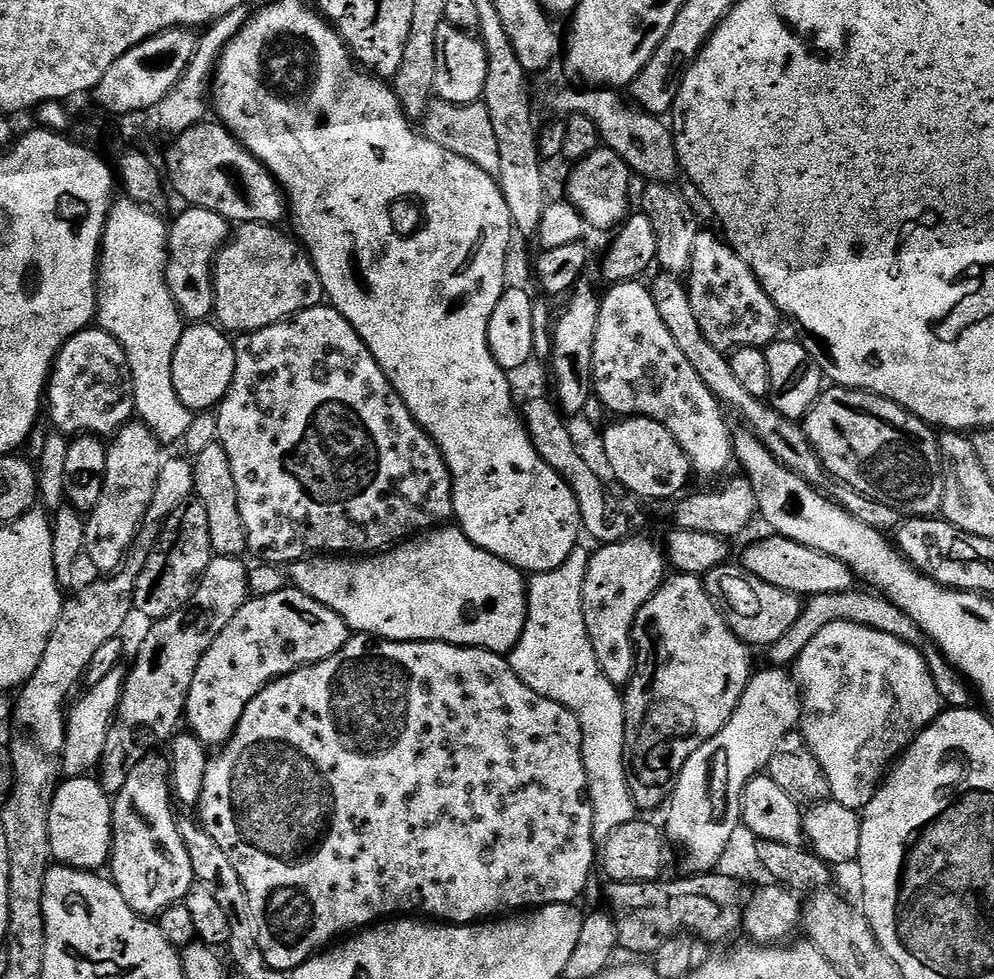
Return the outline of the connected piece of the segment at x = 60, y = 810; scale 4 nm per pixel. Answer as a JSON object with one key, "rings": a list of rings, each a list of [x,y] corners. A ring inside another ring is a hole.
{"rings":[[[91,775],[65,779],[57,788],[50,806],[50,846],[52,858],[65,868],[100,870],[109,863],[112,852],[113,801]]]}

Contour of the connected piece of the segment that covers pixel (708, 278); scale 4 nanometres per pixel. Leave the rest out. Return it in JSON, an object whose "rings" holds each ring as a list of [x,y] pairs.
{"rings":[[[702,230],[694,238],[692,266],[686,273],[690,294],[690,307],[702,334],[718,351],[731,354],[737,348],[767,348],[781,335],[782,313],[776,303],[762,290],[752,267],[732,250],[727,239],[708,230]]]}

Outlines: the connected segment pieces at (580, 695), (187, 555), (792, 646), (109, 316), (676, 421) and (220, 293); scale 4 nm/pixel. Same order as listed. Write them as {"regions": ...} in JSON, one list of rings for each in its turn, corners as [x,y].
{"regions":[[[[577,547],[570,558],[562,562],[562,566],[549,572],[537,572],[527,581],[528,617],[518,642],[512,647],[510,663],[514,674],[518,674],[520,681],[530,686],[530,690],[534,690],[542,698],[550,698],[566,706],[578,718],[584,735],[582,754],[588,775],[588,798],[594,814],[594,836],[603,838],[618,830],[618,826],[626,826],[626,822],[637,819],[638,809],[628,788],[628,770],[624,763],[624,698],[621,689],[612,684],[606,674],[602,674],[598,658],[594,658],[590,634],[586,630],[586,618],[582,610],[582,586],[591,553],[583,548]]],[[[198,499],[182,502],[174,514],[168,516],[166,526],[150,554],[138,582],[132,599],[135,611],[141,612],[148,622],[155,622],[176,612],[192,596],[200,575],[212,561],[214,553],[210,542],[210,522],[206,518],[206,506]]],[[[853,586],[841,592],[827,592],[807,597],[803,601],[798,622],[794,622],[794,626],[790,626],[790,630],[786,630],[786,634],[782,634],[782,638],[778,638],[778,642],[768,645],[766,649],[767,663],[787,669],[789,666],[795,665],[796,659],[800,657],[802,650],[806,650],[806,646],[810,646],[810,642],[814,638],[814,634],[818,634],[818,630],[826,630],[826,626],[830,626],[834,622],[850,622],[858,626],[873,628],[882,634],[894,634],[894,638],[922,649],[930,674],[938,686],[941,701],[948,708],[973,707],[974,692],[968,681],[957,672],[956,667],[946,659],[935,644],[926,643],[926,637],[918,626],[918,622],[914,622],[914,618],[910,618],[910,614],[898,610],[898,606],[894,606],[894,602],[890,602],[887,596],[875,590],[865,590],[863,587],[860,587],[861,589],[859,587]]],[[[120,198],[108,212],[104,240],[100,244],[98,295],[95,323],[126,350],[134,382],[134,402],[139,423],[146,425],[168,446],[183,441],[194,413],[182,406],[174,390],[172,363],[174,350],[182,338],[186,321],[168,289],[164,277],[168,269],[168,230],[162,217],[151,207]]],[[[623,280],[620,284],[611,285],[607,290],[609,292],[605,291],[600,301],[598,330],[594,334],[594,395],[601,400],[609,413],[617,412],[617,417],[645,416],[666,426],[678,446],[682,446],[697,477],[722,475],[734,464],[734,428],[728,425],[728,420],[724,417],[725,409],[720,401],[706,386],[706,382],[698,378],[698,370],[690,366],[690,361],[674,342],[670,330],[666,330],[662,317],[658,314],[658,306],[654,306],[651,287],[640,280]]],[[[242,224],[231,233],[227,244],[216,255],[212,270],[212,289],[216,299],[214,320],[225,333],[243,334],[269,328],[271,324],[281,324],[284,320],[297,316],[311,308],[319,308],[325,303],[324,287],[318,278],[312,257],[299,239],[279,232],[279,227],[271,224]]]]}

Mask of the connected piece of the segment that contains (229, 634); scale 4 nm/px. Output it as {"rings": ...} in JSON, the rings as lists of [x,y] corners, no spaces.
{"rings":[[[286,586],[278,594],[266,594],[250,598],[230,618],[230,626],[214,638],[210,650],[198,662],[198,670],[194,680],[190,682],[188,697],[184,702],[183,719],[189,733],[205,746],[223,746],[228,743],[238,722],[242,718],[245,706],[252,701],[270,682],[290,674],[294,670],[304,668],[307,664],[317,664],[342,650],[350,638],[350,629],[337,612],[330,610],[322,602],[314,602],[297,588]]]}

